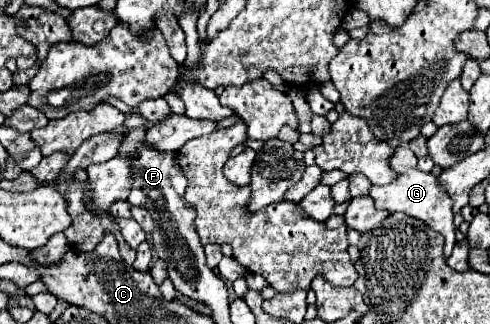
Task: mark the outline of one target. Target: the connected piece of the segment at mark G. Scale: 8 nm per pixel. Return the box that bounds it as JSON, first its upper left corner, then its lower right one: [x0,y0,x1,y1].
[371,147,455,257]

